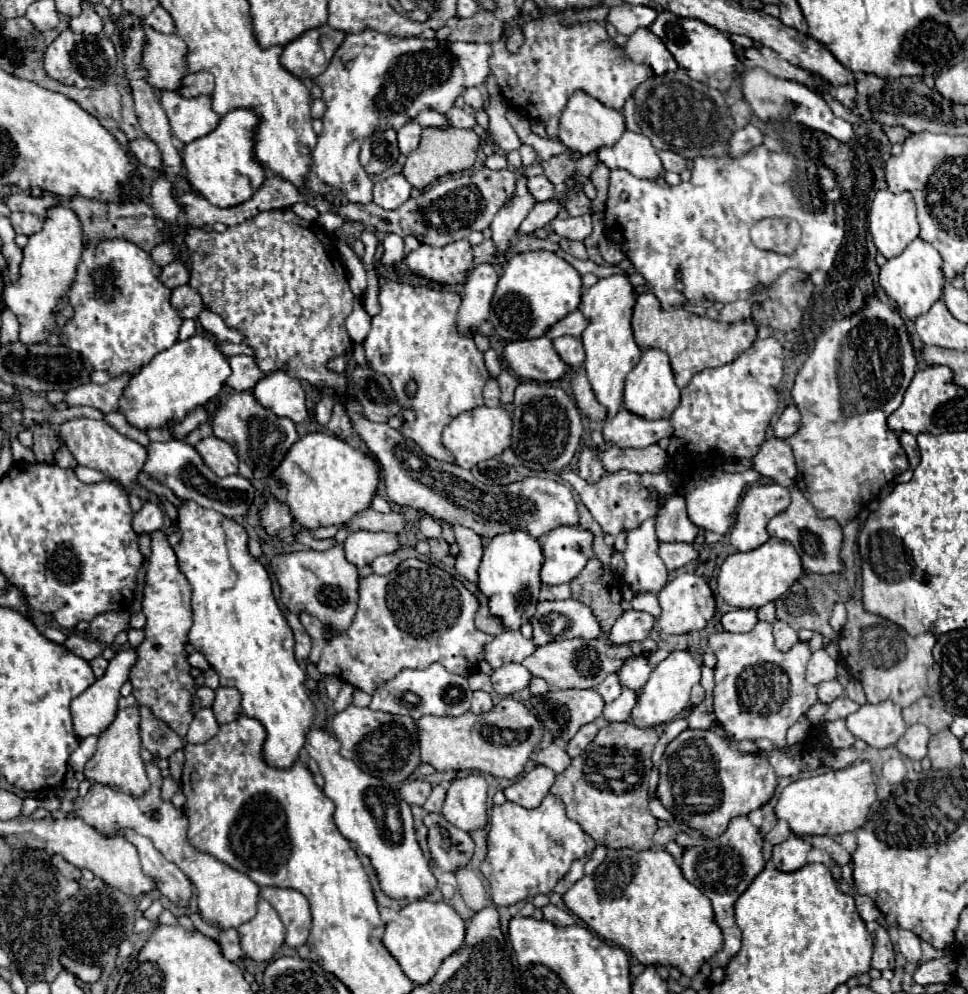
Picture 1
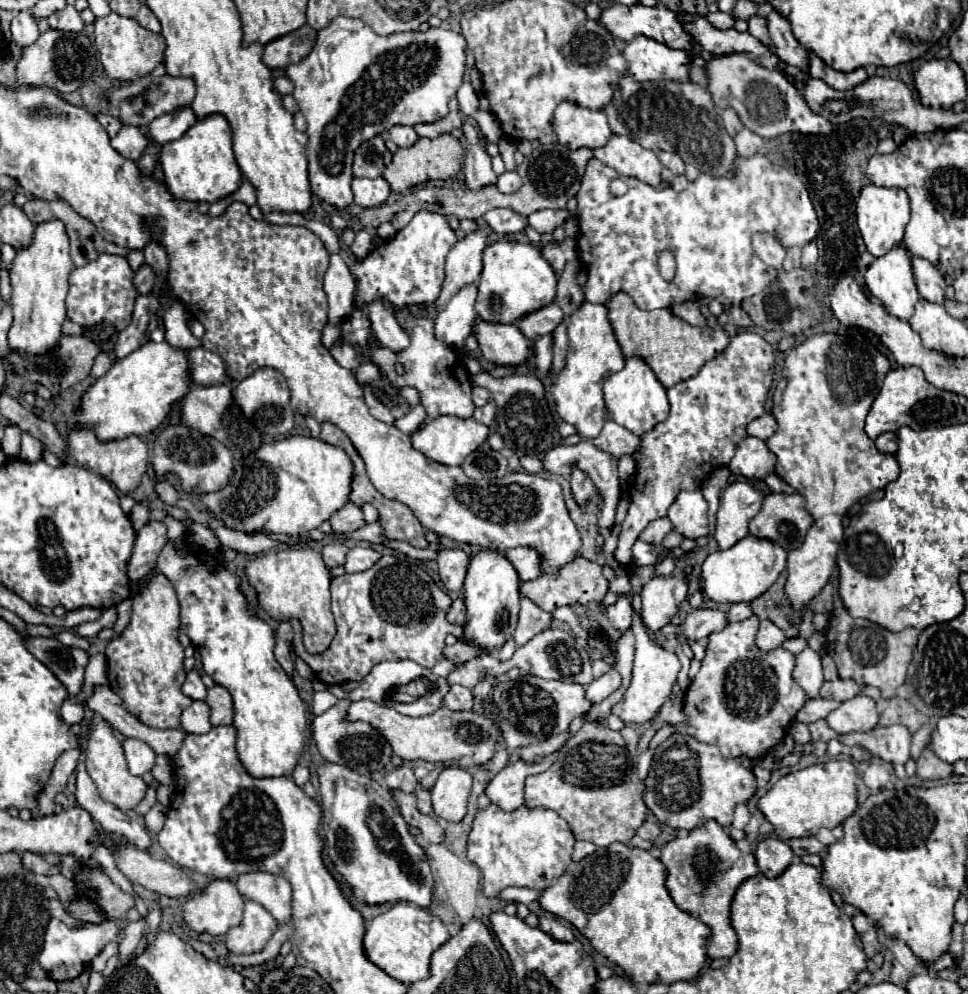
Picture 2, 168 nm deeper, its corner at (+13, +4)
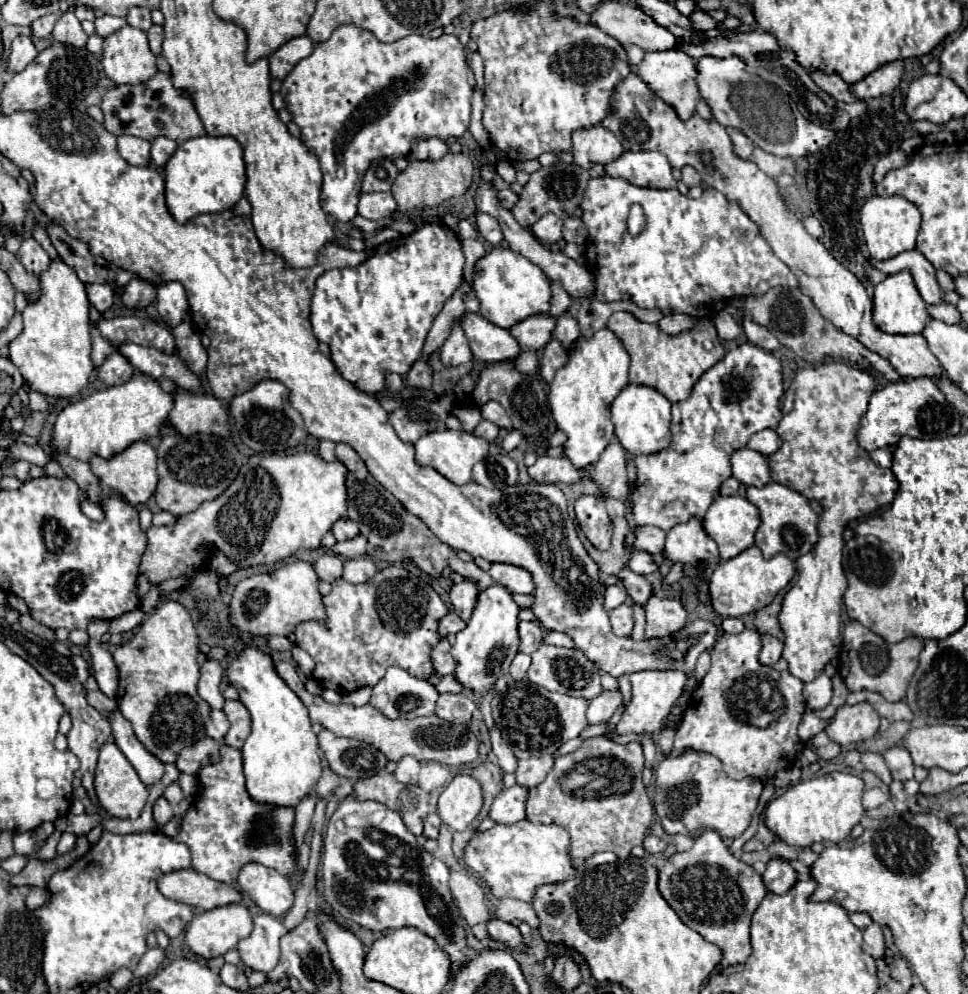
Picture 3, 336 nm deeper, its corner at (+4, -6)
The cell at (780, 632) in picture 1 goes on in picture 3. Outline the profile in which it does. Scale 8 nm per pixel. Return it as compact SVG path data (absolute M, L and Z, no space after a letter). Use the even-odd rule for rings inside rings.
M762 635L762 651L760 651L760 663L762 665L774 665L782 657L782 641L772 635Z

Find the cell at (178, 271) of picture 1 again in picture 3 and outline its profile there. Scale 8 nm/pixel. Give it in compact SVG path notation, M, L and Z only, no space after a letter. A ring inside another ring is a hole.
M134 277L122 291L122 301L126 307L144 309L156 299L156 287L140 277Z

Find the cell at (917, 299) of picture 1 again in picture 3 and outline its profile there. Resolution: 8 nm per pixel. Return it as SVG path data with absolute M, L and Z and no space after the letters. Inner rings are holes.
M900 271L894 275L888 275L884 281L876 285L874 291L874 323L878 329L886 333L900 333L900 335L912 335L922 333L924 321L928 321L928 309L924 299L920 297L914 279L908 271Z

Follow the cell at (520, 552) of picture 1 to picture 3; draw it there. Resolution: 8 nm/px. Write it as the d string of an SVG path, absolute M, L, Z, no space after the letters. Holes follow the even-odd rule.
M492 585L478 593L478 601L466 629L456 633L452 655L458 661L454 677L474 695L484 695L496 679L508 673L514 655L518 653L518 613L520 607L512 599L512 593L504 585Z

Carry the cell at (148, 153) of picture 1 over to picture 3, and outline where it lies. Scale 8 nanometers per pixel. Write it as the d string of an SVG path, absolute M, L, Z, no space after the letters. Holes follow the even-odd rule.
M120 135L118 137L118 153L122 159L126 159L130 165L140 165L146 167L150 165L150 141L138 139L132 135Z

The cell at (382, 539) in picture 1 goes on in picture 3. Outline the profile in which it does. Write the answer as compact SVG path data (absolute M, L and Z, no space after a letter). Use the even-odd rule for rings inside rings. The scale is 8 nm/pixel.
M324 553L316 563L314 563L314 569L320 577L320 581L326 581L326 583L334 583L338 577L342 577L344 573L344 561L342 557L334 555L334 553Z

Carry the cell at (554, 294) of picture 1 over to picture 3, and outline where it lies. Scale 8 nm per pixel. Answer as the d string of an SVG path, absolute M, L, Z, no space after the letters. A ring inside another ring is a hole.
M494 247L476 263L472 289L480 301L480 315L504 329L510 329L530 315L550 311L550 279L538 265L508 247Z

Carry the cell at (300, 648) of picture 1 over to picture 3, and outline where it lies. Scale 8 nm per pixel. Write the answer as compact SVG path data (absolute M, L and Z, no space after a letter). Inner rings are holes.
M284 661L282 665L276 665L276 671L288 683L288 687L300 697L300 701L308 707L310 719L314 723L320 723L322 727L326 727L328 731L332 731L338 737L352 737L352 739L368 741L370 745L376 745L376 749L380 749L390 761L400 761L402 757L410 755L418 761L438 761L442 765L458 767L458 765L464 765L464 763L472 763L480 757L480 753L478 753L480 739L466 725L450 723L450 721L444 721L436 715L418 717L418 719L412 719L412 721L406 721L406 719L392 721L392 719L384 717L372 705L364 705L364 707L354 707L354 705L346 705L346 703L332 705L332 703L326 703L322 697L310 695L306 691L304 681L298 675L296 665Z

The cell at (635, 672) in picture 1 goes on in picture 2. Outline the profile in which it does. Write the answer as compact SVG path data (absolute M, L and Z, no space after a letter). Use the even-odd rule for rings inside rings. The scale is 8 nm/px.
M611 669L609 673L597 677L593 683L589 683L585 687L585 695L589 703L601 703L605 697L609 697L613 691L617 691L621 685L621 675L617 673L617 669Z

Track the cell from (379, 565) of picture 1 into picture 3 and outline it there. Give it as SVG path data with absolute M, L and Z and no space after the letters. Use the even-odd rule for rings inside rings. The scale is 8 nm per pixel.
M358 557L358 559L348 559L344 563L344 579L348 583L366 583L378 573L378 565L368 559L368 557Z

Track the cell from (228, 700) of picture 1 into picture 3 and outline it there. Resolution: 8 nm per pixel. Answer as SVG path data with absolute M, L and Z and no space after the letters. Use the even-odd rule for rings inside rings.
M226 701L224 709L222 709L230 721L230 729L224 737L224 741L228 745L232 745L234 749L242 749L248 733L250 733L250 713L248 709L240 703L240 701Z

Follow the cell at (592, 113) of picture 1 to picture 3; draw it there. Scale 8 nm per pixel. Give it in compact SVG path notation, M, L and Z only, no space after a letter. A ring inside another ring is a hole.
M604 125L576 129L572 133L572 145L572 157L584 169L590 169L594 163L606 165L624 151L614 133Z

